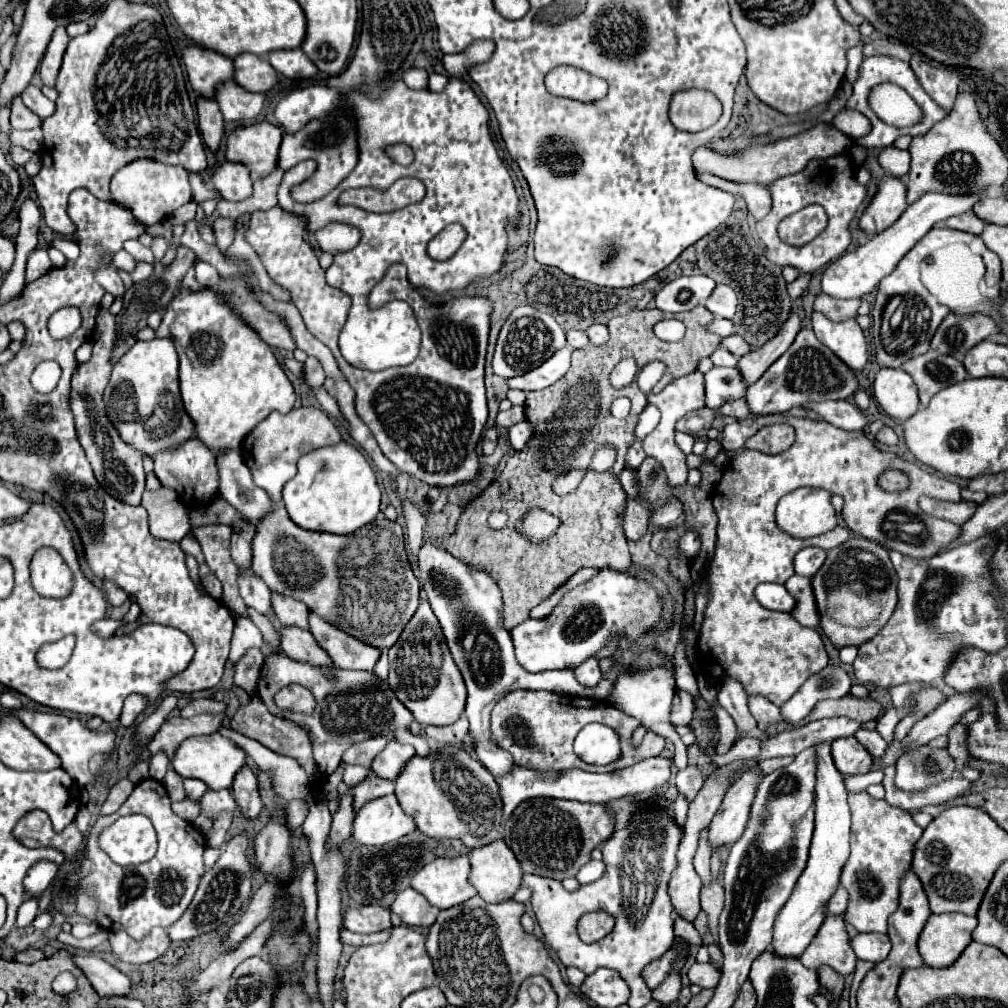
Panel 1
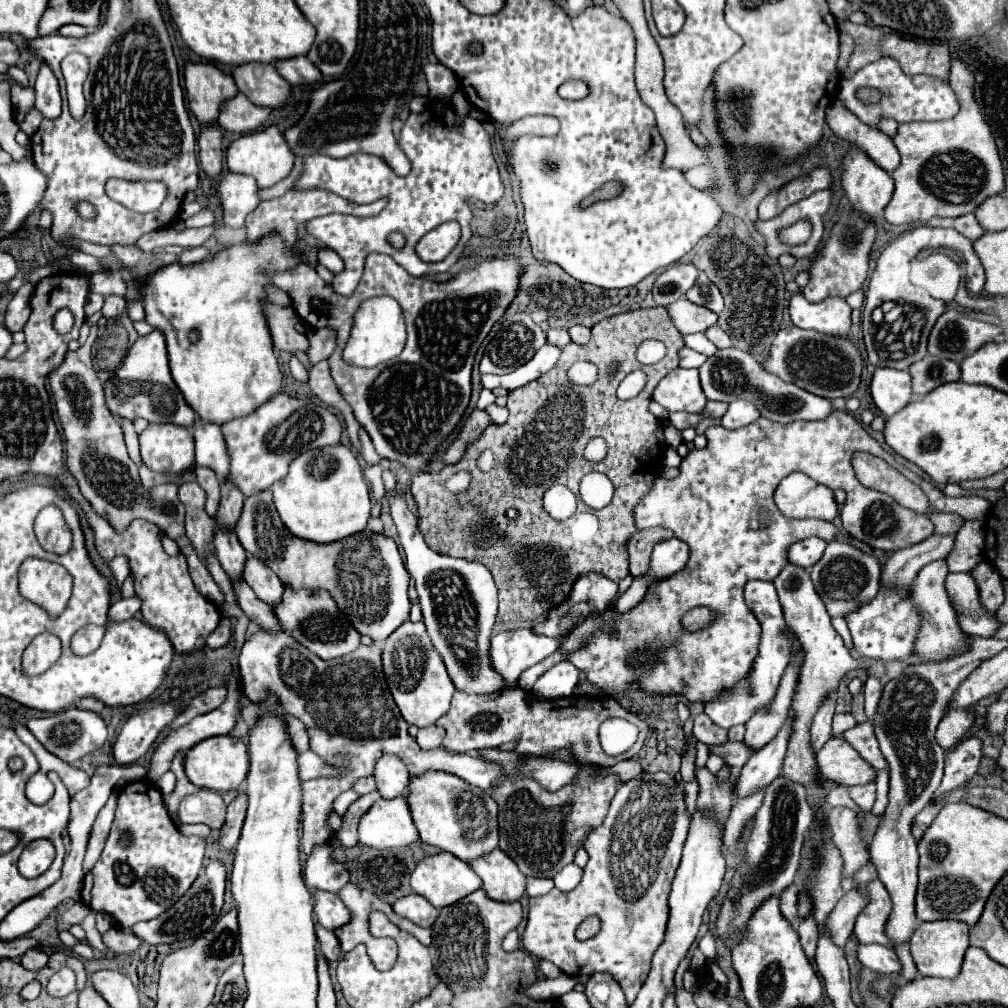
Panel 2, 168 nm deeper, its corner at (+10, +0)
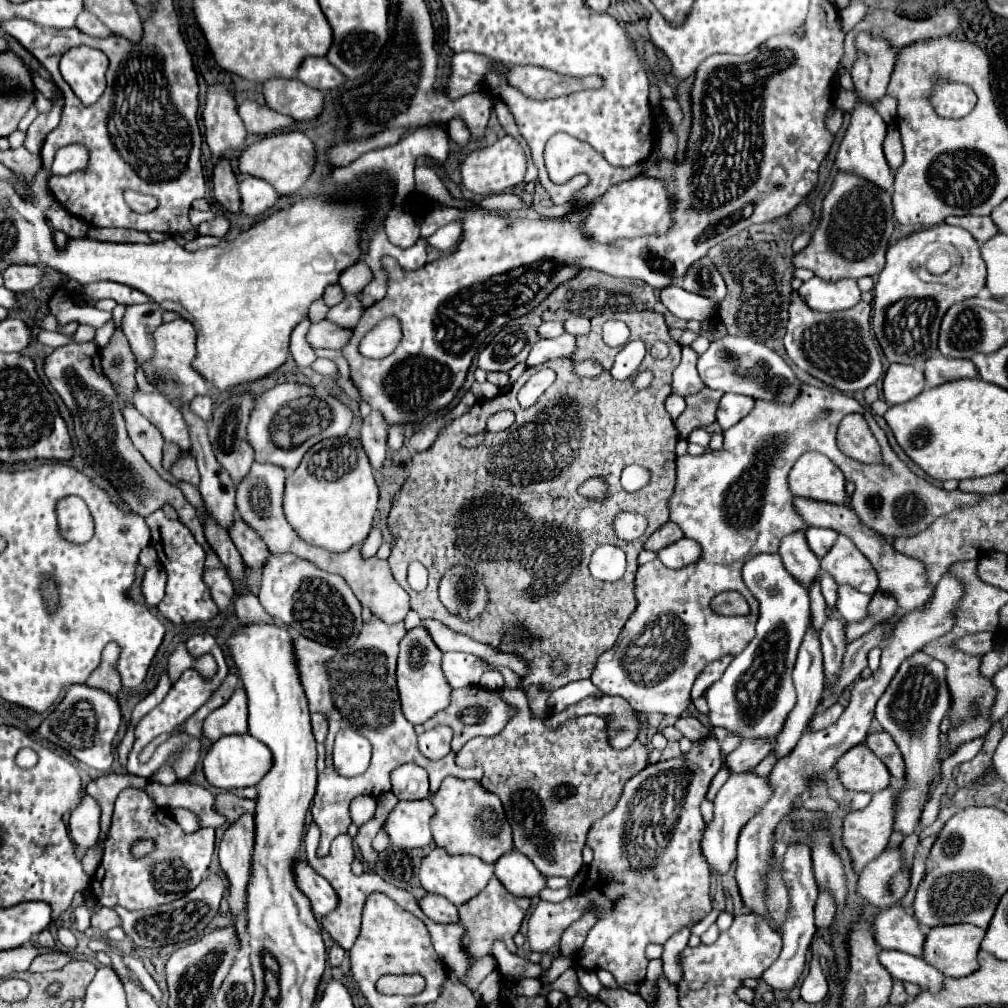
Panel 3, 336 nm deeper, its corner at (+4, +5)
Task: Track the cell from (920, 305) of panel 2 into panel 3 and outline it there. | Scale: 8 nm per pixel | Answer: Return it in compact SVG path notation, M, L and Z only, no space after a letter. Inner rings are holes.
M940 223L930 229L912 233L900 239L898 243L890 245L886 253L886 265L878 275L878 283L874 287L874 315L872 315L872 327L884 349L886 359L890 363L908 363L914 367L922 367L926 359L940 355L938 331L944 313L954 303L976 297L978 291L984 287L984 281L986 281L986 265L980 257L980 247L974 241L974 237L962 227ZM938 235L954 235L954 243L941 243L938 241L940 239ZM914 262L919 262L916 268L912 268ZM959 266L958 277L946 285L924 283L929 281L922 281L916 273L920 267L926 267L934 279L942 279L942 273L947 274L950 269L958 269ZM900 299L912 299L912 311L904 311L904 323L896 323L896 329L886 329L886 311Z

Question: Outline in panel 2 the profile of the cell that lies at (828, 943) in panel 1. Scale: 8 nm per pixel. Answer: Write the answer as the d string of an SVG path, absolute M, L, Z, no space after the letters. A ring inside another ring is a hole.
M850 890L838 900L836 908L828 914L824 930L830 934L830 940L834 940L836 946L844 948L848 936L852 934L854 920L864 906L866 906L866 894L860 890Z

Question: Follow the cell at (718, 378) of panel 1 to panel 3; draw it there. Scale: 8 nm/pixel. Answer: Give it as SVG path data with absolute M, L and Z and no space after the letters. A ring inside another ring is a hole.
M722 337L710 343L708 351L698 359L698 373L704 385L720 389L724 393L742 393L754 399L780 397L784 403L792 401L800 391L800 379L794 375L790 365L772 349L748 337Z

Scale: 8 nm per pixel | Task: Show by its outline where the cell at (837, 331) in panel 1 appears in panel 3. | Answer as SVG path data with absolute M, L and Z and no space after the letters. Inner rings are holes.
M812 277L802 283L798 293L802 293L804 301L814 311L844 311L860 301L860 287L856 279L840 279L830 283L820 277Z

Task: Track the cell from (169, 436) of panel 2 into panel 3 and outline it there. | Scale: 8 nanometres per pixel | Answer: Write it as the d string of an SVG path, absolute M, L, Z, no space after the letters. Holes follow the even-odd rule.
M140 387L134 393L134 407L162 433L164 441L174 441L182 451L190 449L190 431L182 413L160 391L146 393Z

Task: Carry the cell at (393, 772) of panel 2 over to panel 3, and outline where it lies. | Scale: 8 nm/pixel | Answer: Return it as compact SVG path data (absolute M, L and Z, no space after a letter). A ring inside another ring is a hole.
M416 763L400 765L392 771L392 793L398 799L426 799L428 797L428 775L426 769Z

